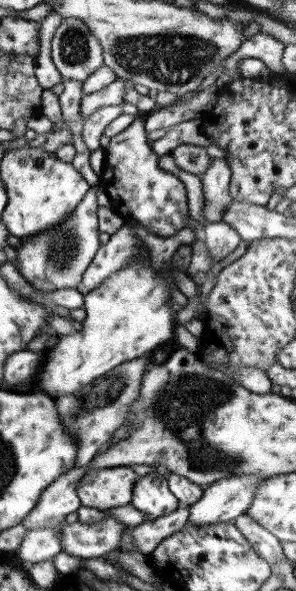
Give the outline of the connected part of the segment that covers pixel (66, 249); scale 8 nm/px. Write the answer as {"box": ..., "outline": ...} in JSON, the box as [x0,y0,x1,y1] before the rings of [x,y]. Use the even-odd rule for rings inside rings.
{"box":[16,182,99,291],"outline":[[[97,182],[96,185],[92,185],[85,193],[84,196],[79,200],[79,203],[74,207],[74,210],[66,216],[66,220],[64,222],[60,222],[60,224],[56,224],[56,226],[52,226],[50,230],[46,230],[46,232],[42,232],[42,234],[38,235],[32,235],[28,236],[28,238],[22,238],[20,239],[20,248],[16,249],[16,270],[19,272],[19,274],[23,277],[24,281],[27,281],[34,289],[38,289],[39,291],[54,291],[59,290],[62,288],[70,288],[70,289],[76,289],[78,287],[78,283],[82,281],[82,272],[85,272],[86,267],[90,265],[90,261],[92,261],[92,257],[94,257],[94,254],[96,251],[98,251],[98,224],[96,222],[96,211],[98,211],[98,204],[96,203],[96,190],[99,188]]]}

